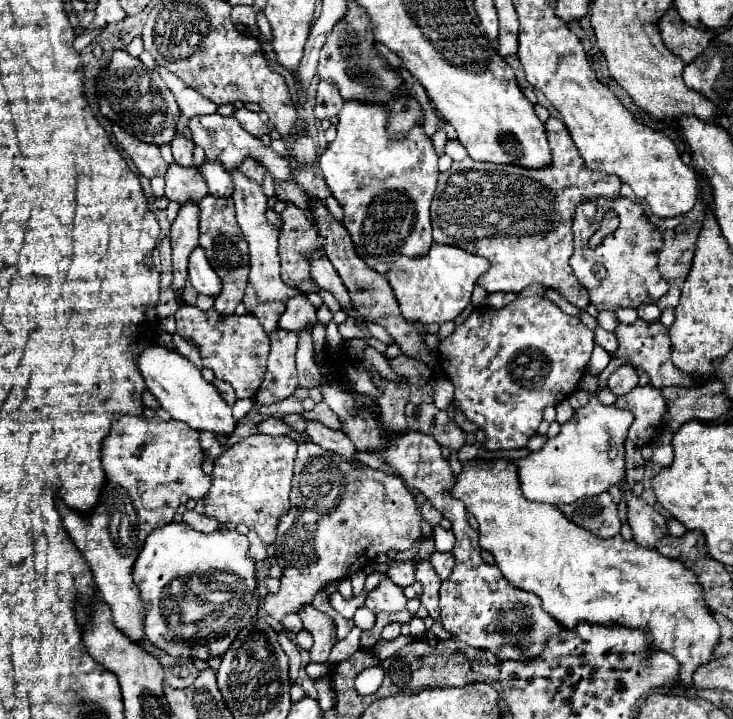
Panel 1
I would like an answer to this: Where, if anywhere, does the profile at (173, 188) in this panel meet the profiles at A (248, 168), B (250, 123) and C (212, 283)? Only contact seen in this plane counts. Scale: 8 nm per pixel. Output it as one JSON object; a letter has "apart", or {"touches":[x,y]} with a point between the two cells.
{"A":"apart","B":"apart","C":"apart"}

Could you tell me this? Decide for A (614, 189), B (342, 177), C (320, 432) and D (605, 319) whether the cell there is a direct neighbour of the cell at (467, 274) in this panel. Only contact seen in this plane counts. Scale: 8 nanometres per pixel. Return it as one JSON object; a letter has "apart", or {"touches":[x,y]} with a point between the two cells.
{"A":{"touches":[468,252]},"B":{"touches":[408,256]},"C":"apart","D":"apart"}

